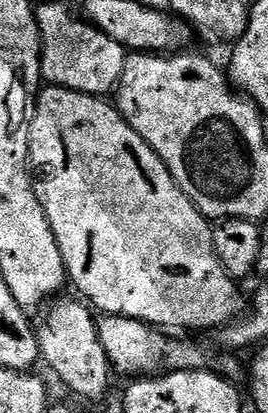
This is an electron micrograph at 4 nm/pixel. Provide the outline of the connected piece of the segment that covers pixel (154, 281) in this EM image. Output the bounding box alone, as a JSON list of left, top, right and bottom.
[30,84,242,332]

